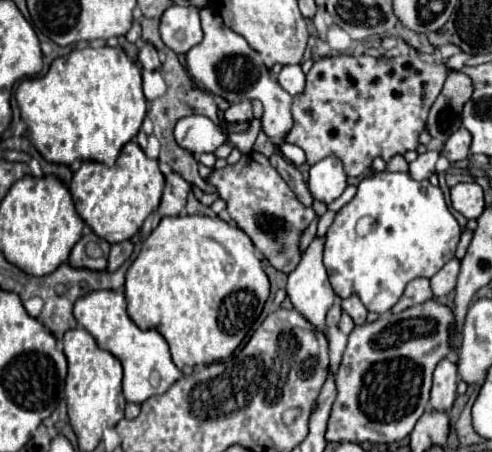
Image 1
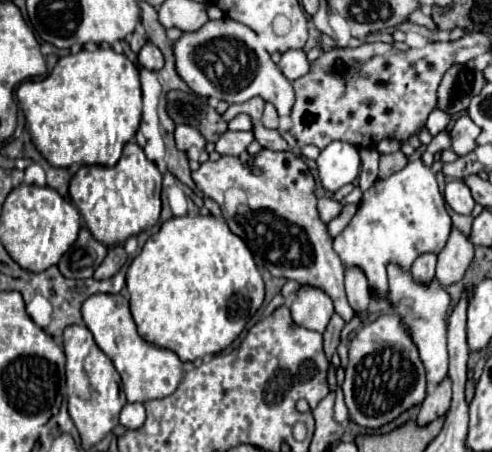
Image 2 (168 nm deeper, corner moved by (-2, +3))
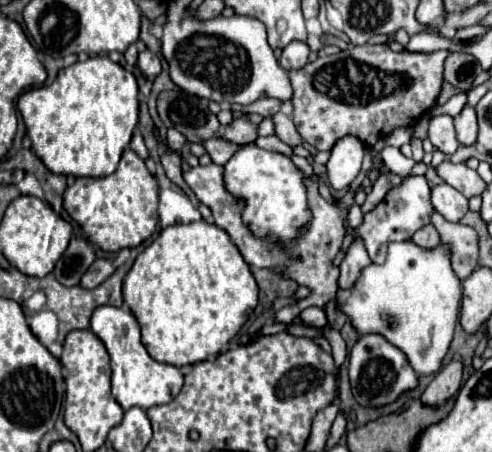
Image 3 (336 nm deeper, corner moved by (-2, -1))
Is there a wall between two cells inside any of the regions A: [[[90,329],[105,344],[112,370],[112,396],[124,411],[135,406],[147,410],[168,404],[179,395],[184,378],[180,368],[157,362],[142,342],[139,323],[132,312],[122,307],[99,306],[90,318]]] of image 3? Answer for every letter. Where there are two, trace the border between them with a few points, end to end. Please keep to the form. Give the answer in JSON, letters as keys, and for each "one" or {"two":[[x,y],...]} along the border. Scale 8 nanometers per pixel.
{"A":"one"}

